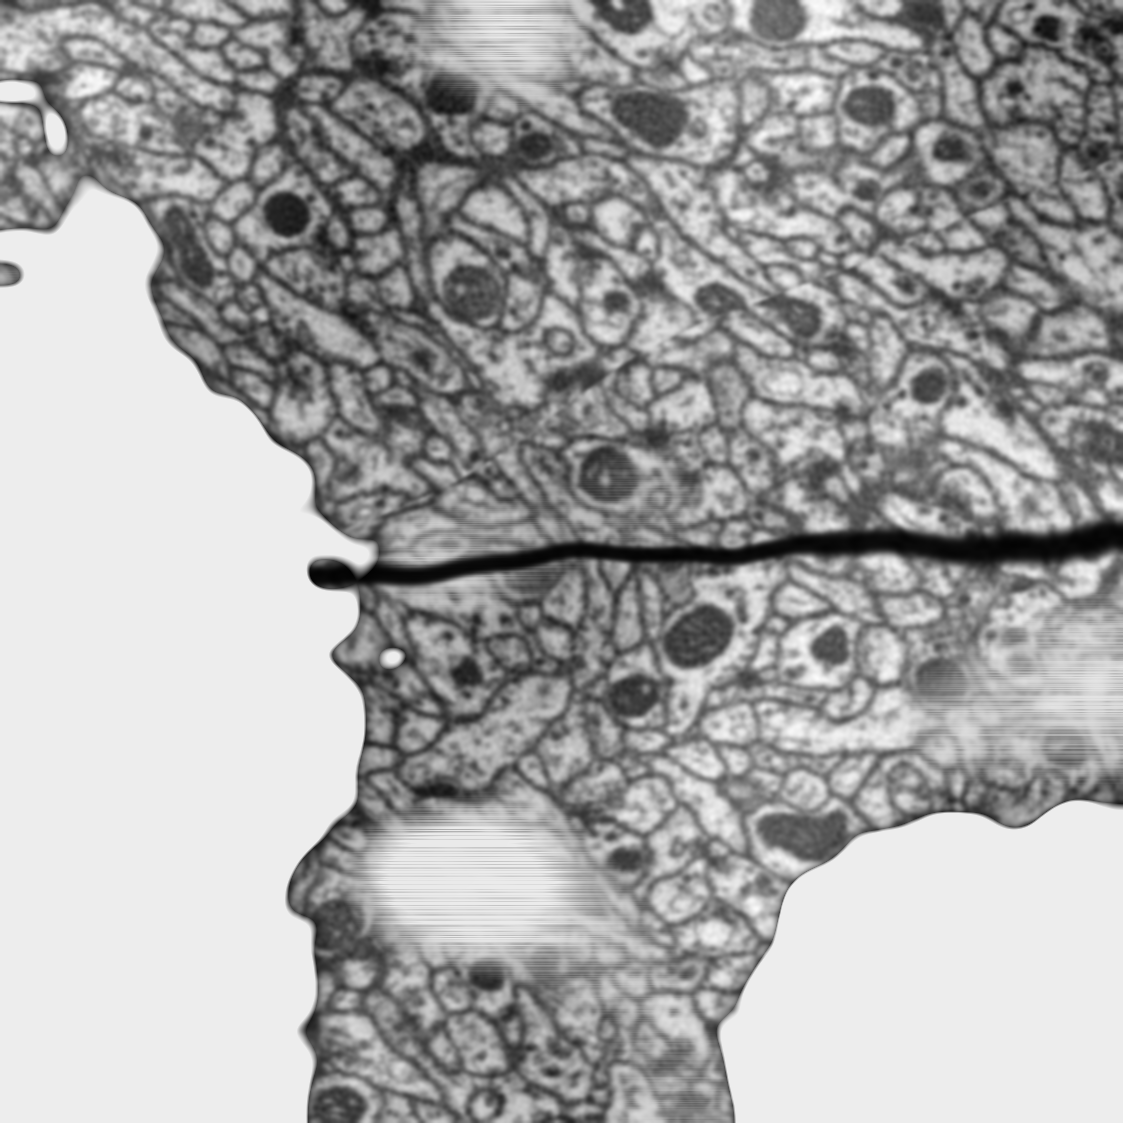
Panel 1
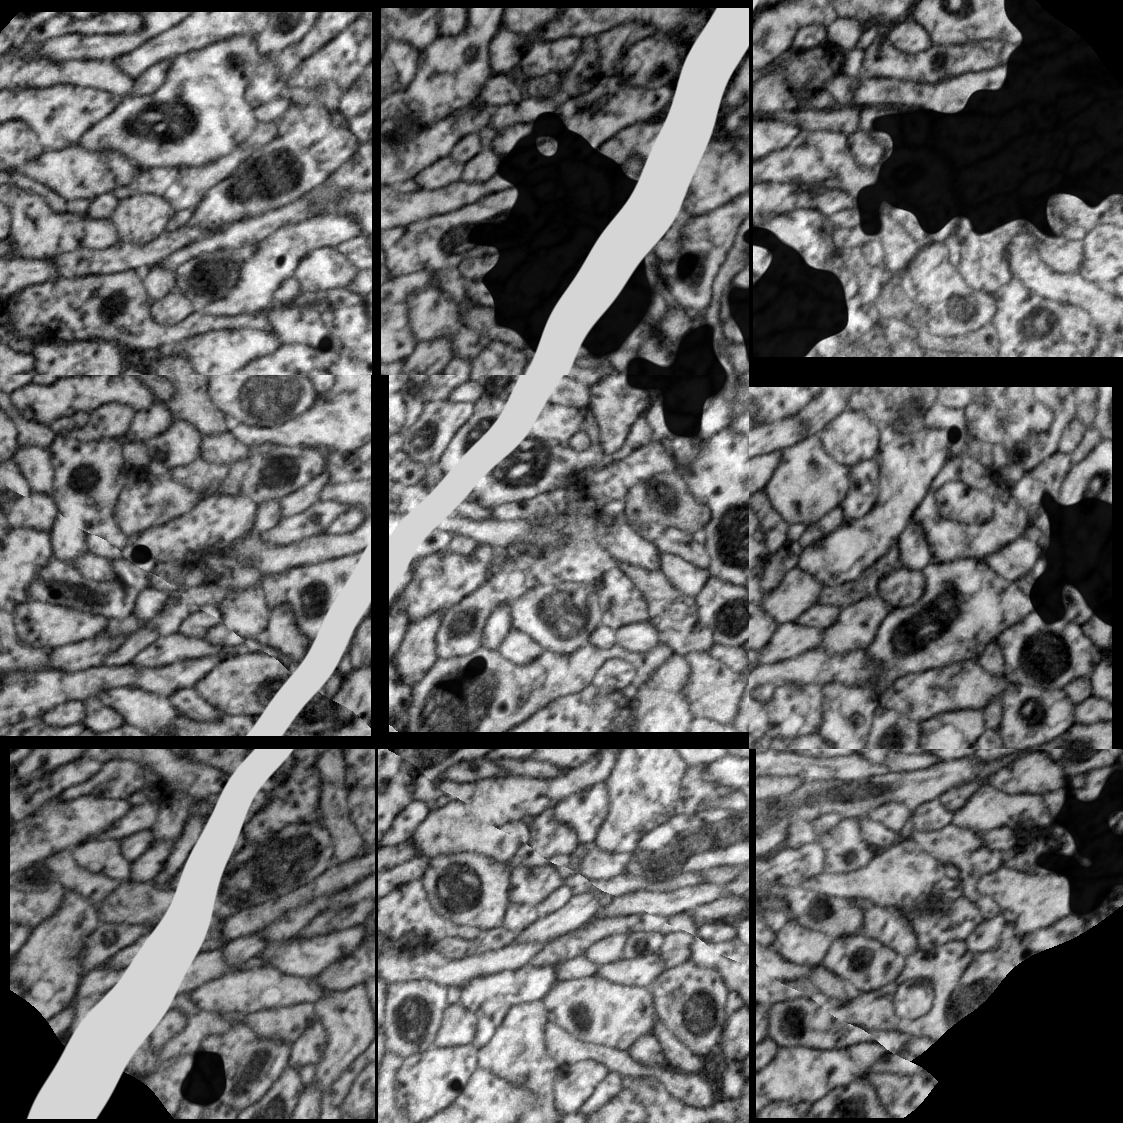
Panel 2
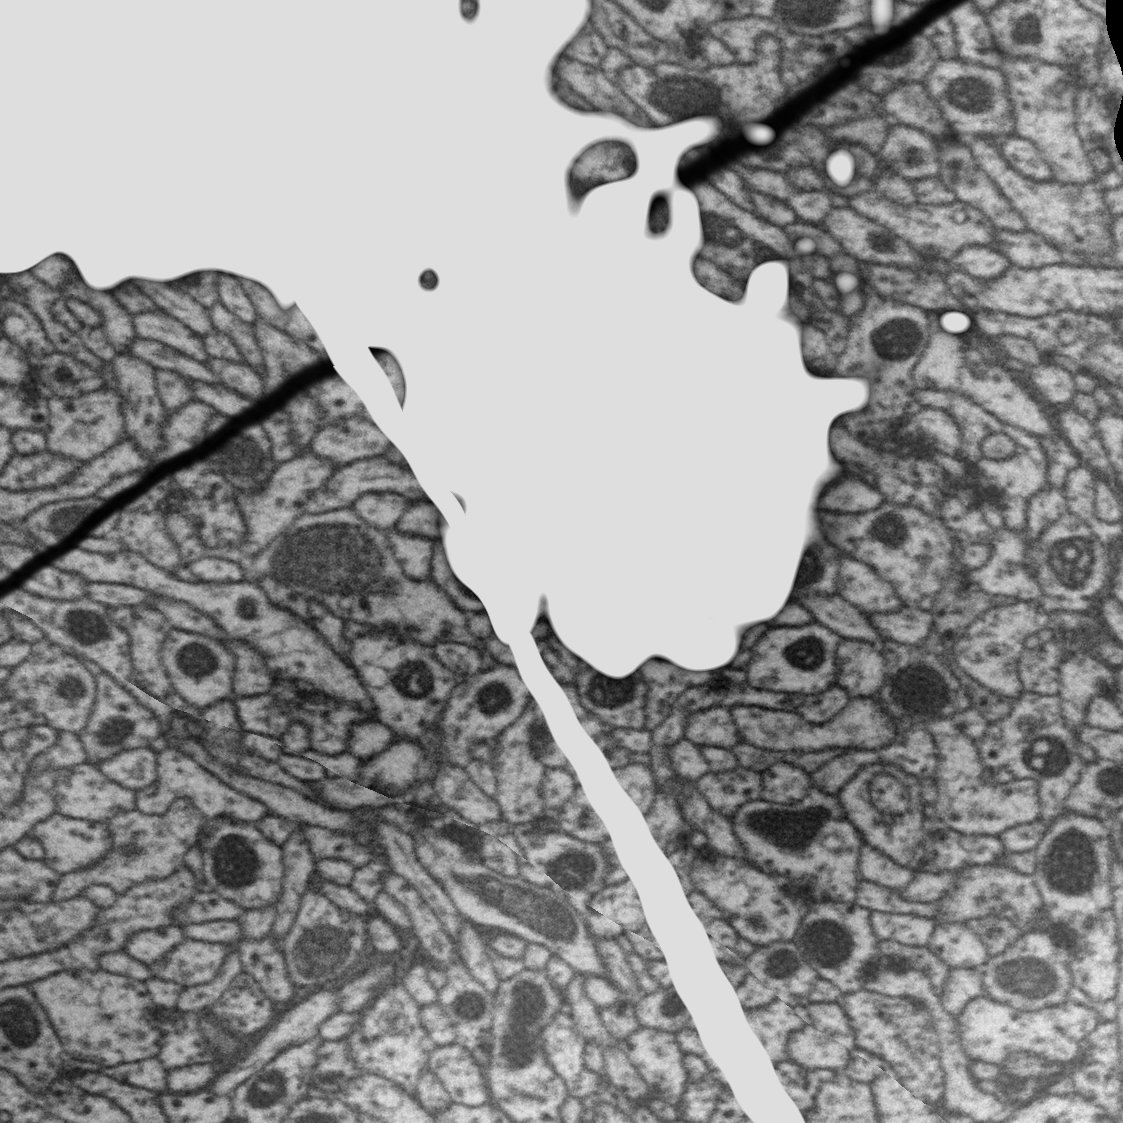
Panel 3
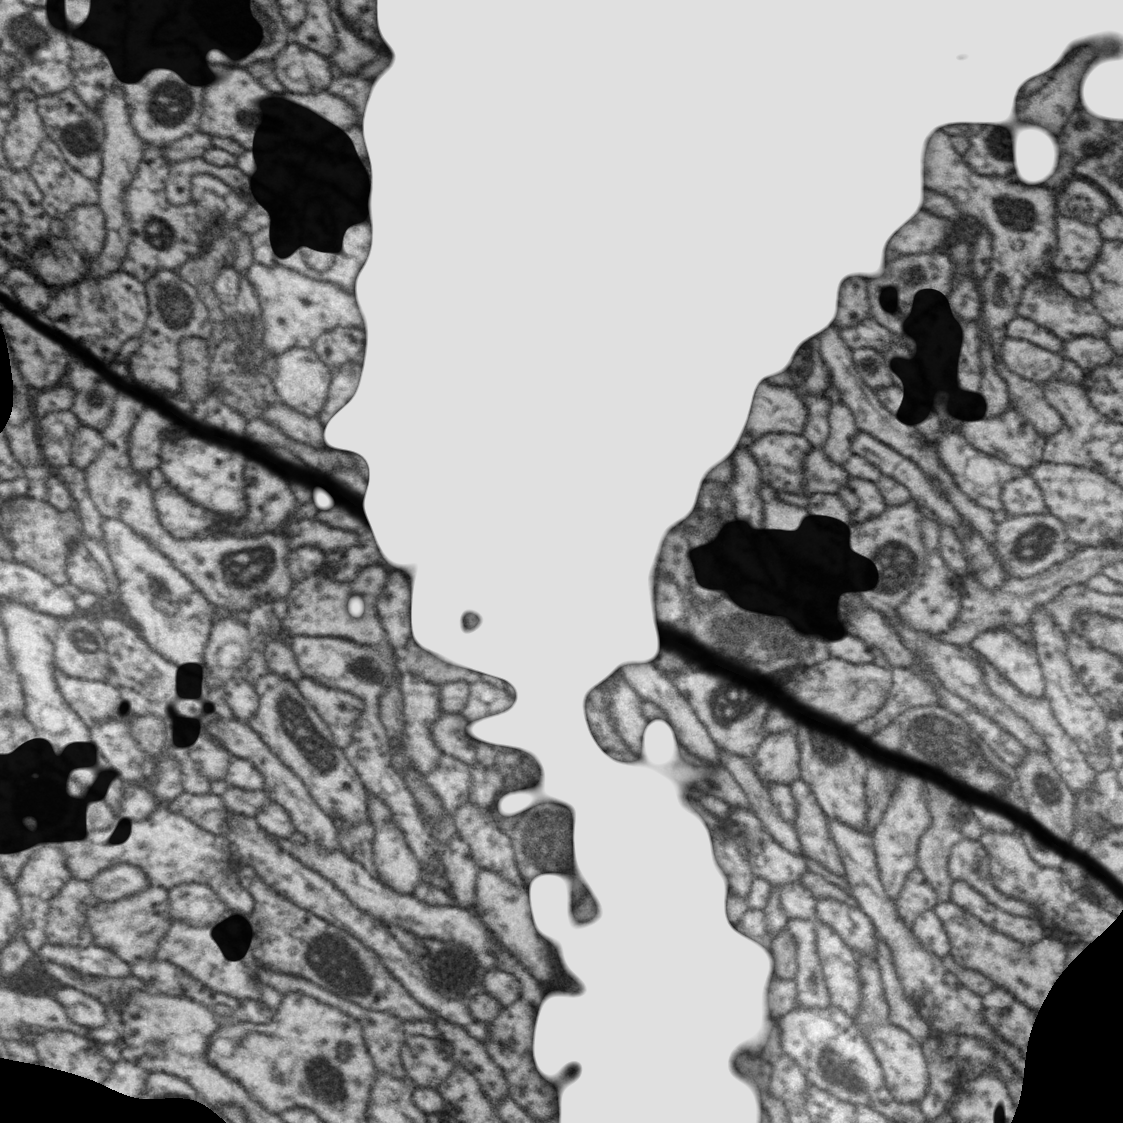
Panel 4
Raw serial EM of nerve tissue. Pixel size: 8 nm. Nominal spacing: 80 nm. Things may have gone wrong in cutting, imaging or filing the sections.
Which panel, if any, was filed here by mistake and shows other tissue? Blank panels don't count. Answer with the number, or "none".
none

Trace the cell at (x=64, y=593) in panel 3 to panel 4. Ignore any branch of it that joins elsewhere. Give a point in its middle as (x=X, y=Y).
(x=1017, y=661)

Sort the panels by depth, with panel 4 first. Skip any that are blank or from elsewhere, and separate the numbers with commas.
4, 2, 1, 3

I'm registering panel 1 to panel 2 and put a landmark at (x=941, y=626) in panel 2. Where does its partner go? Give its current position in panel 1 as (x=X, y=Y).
(x=799, y=850)

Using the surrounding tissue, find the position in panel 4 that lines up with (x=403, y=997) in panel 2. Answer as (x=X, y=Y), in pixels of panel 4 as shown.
(x=1014, y=566)

